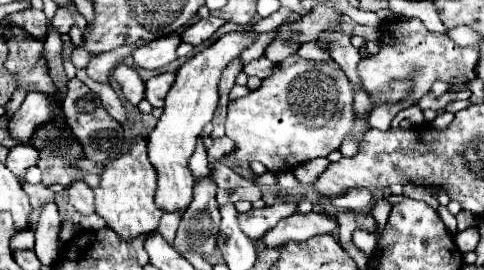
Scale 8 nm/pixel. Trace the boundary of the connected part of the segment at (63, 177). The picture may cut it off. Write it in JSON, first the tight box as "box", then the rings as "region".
{"box":[32,126,100,188],"region":[[[40,126],[32,138],[32,146],[40,150],[38,168],[42,170],[42,182],[68,186],[74,180],[84,180],[88,186],[96,188],[100,184],[98,174],[80,172],[70,164],[84,158],[82,146],[74,140],[70,130],[58,130],[54,126]]]}

